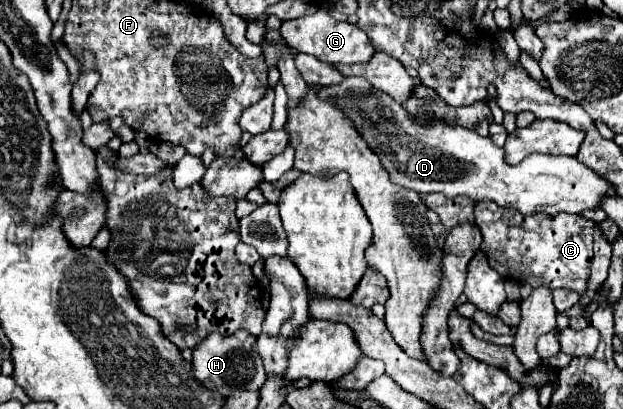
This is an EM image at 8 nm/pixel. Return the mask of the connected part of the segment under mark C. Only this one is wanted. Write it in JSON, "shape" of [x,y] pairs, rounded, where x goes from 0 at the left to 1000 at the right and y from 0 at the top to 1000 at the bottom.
{"shape":[[[766,491],[762,550],[775,575],[772,614],[782,619],[785,648],[804,677],[849,692],[856,707],[878,702],[891,711],[907,702],[933,726],[942,721],[952,628],[952,540],[913,521],[897,521],[894,531],[875,521],[839,526],[830,511],[791,501],[791,491]]]}

